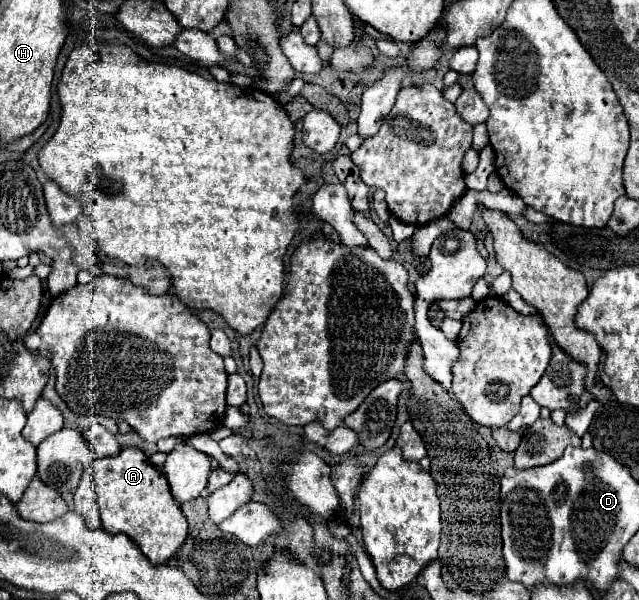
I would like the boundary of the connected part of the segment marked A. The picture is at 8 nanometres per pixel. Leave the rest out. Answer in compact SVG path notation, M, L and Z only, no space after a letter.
M136 446L122 448L116 456L96 458L92 470L104 530L126 534L152 564L164 564L188 536L188 522L172 498L164 474Z

